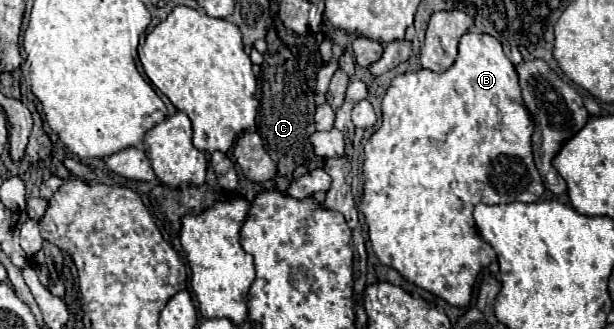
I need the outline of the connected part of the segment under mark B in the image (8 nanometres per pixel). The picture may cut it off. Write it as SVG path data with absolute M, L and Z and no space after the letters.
M466 32L460 38L458 58L456 58L454 66L448 68L442 74L436 74L432 70L418 70L418 72L406 72L402 76L396 76L392 80L392 86L388 88L384 100L382 100L382 128L378 128L364 146L364 152L366 152L362 167L364 192L360 208L366 216L368 236L370 236L370 244L374 248L376 258L382 264L398 270L408 282L436 294L438 298L446 300L448 304L468 306L470 300L472 300L474 284L476 284L480 270L488 268L496 260L496 252L492 250L492 246L488 242L482 240L476 226L474 226L472 215L474 206L480 204L480 202L482 204L510 204L514 200L534 202L534 200L540 200L540 196L544 194L544 184L542 184L542 178L540 178L540 174L534 166L534 158L532 158L532 132L534 132L534 124L532 124L532 118L530 118L530 114L528 114L528 110L522 102L516 68L508 60L508 56L504 54L502 44L498 40L494 40L494 36L490 36L490 34Z

